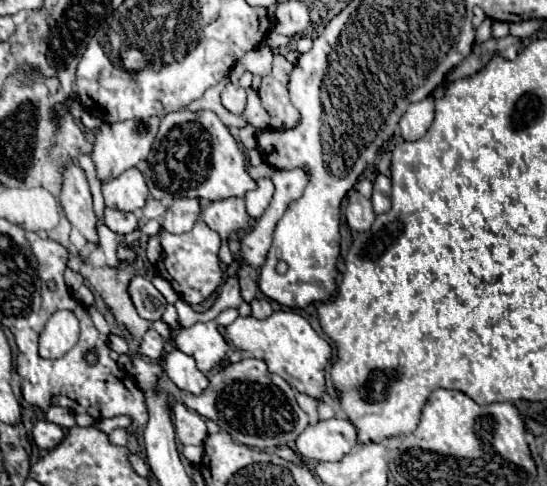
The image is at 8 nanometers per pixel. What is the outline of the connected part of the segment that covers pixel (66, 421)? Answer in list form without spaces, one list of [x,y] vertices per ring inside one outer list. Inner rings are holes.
[[[51,407],[47,413],[45,413],[45,419],[63,427],[63,429],[69,429],[75,425],[75,413],[65,409],[65,407]]]

